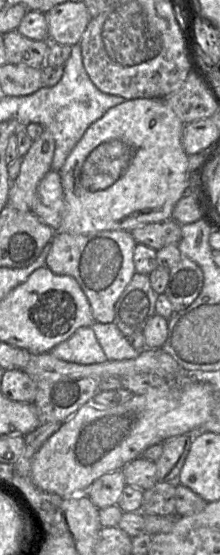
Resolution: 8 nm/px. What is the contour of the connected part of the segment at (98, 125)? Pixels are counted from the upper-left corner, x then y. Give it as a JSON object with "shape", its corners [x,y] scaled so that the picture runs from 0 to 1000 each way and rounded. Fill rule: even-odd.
{"shape":[[[705,175],[568,180],[559,186],[500,195],[455,214],[418,222],[268,306],[291,346],[291,391],[255,418],[400,422],[518,414],[600,416],[650,405],[777,395],[791,371],[836,351],[855,337],[855,279],[827,263],[827,236],[836,225],[741,177]]]}

